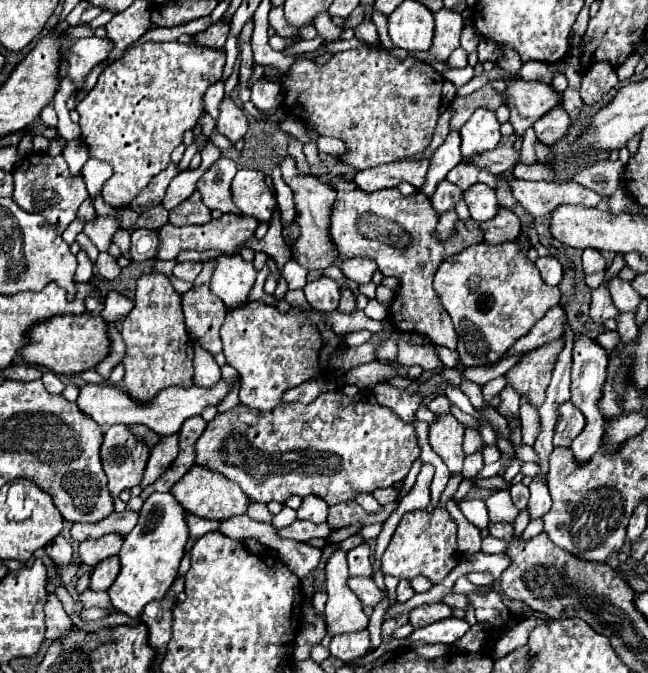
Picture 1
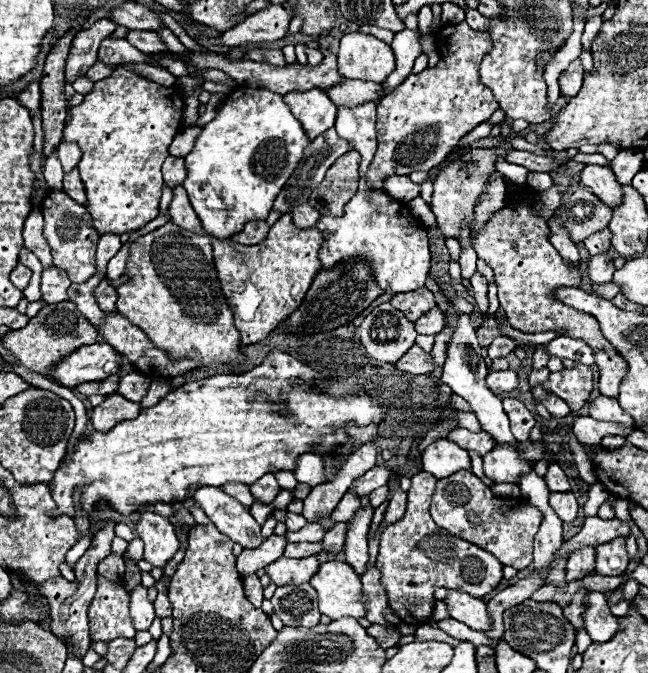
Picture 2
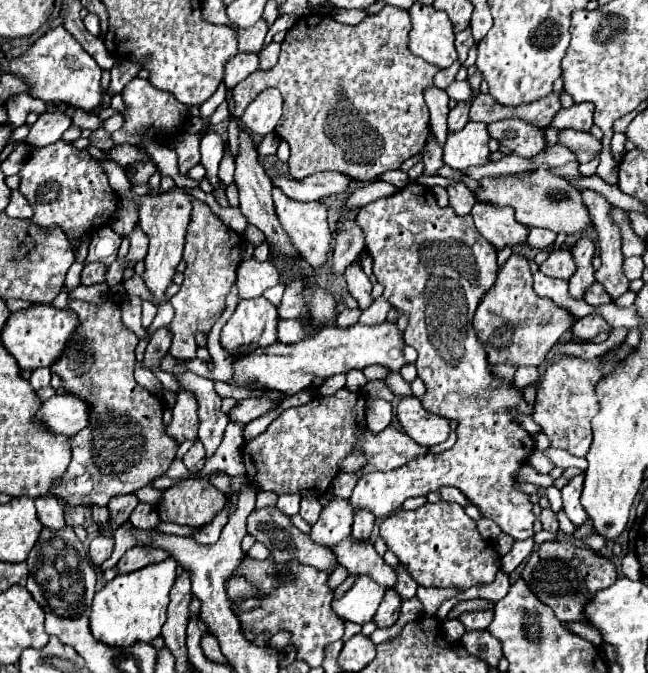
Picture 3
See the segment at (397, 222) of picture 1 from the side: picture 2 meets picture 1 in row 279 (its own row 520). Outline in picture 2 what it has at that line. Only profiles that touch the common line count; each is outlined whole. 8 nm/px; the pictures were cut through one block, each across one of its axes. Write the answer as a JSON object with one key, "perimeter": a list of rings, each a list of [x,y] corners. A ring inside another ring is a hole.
{"perimeter":[[[428,472],[412,476],[412,488],[408,490],[408,504],[404,516],[388,524],[382,532],[376,568],[380,570],[380,584],[386,590],[390,608],[406,624],[428,624],[434,610],[434,592],[438,588],[452,588],[468,592],[476,598],[492,592],[502,580],[502,564],[480,546],[454,538],[446,530],[438,528],[430,518],[430,498],[436,488],[436,478]]]}

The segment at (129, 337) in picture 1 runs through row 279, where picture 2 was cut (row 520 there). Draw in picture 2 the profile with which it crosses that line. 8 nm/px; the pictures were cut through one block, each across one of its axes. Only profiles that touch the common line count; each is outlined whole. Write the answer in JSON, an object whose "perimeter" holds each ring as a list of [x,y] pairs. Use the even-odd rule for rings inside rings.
{"perimeter":[[[146,512],[136,524],[138,536],[144,540],[144,560],[156,568],[164,568],[178,552],[178,538],[168,518]]]}

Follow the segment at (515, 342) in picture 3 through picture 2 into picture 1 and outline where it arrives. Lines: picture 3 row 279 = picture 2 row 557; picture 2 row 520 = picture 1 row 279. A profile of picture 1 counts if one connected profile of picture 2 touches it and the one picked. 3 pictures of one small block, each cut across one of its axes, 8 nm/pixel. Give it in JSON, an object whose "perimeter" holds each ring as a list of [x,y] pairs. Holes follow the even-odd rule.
{"perimeter":[[[518,240],[478,244],[462,250],[438,268],[434,290],[454,322],[458,356],[464,366],[498,362],[518,338],[526,336],[532,326],[560,302],[560,290],[542,282],[536,264],[528,260],[526,254],[528,248],[518,244]]]}

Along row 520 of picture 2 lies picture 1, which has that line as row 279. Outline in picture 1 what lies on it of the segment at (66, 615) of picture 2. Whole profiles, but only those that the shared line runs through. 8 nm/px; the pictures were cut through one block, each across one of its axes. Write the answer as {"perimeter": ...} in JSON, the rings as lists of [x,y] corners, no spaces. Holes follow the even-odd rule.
{"perimeter":[[[102,252],[102,254],[98,256],[96,266],[98,266],[100,276],[104,276],[106,280],[114,280],[114,278],[120,274],[120,266],[118,266],[118,262],[116,262],[110,254],[106,254],[106,252]]]}

